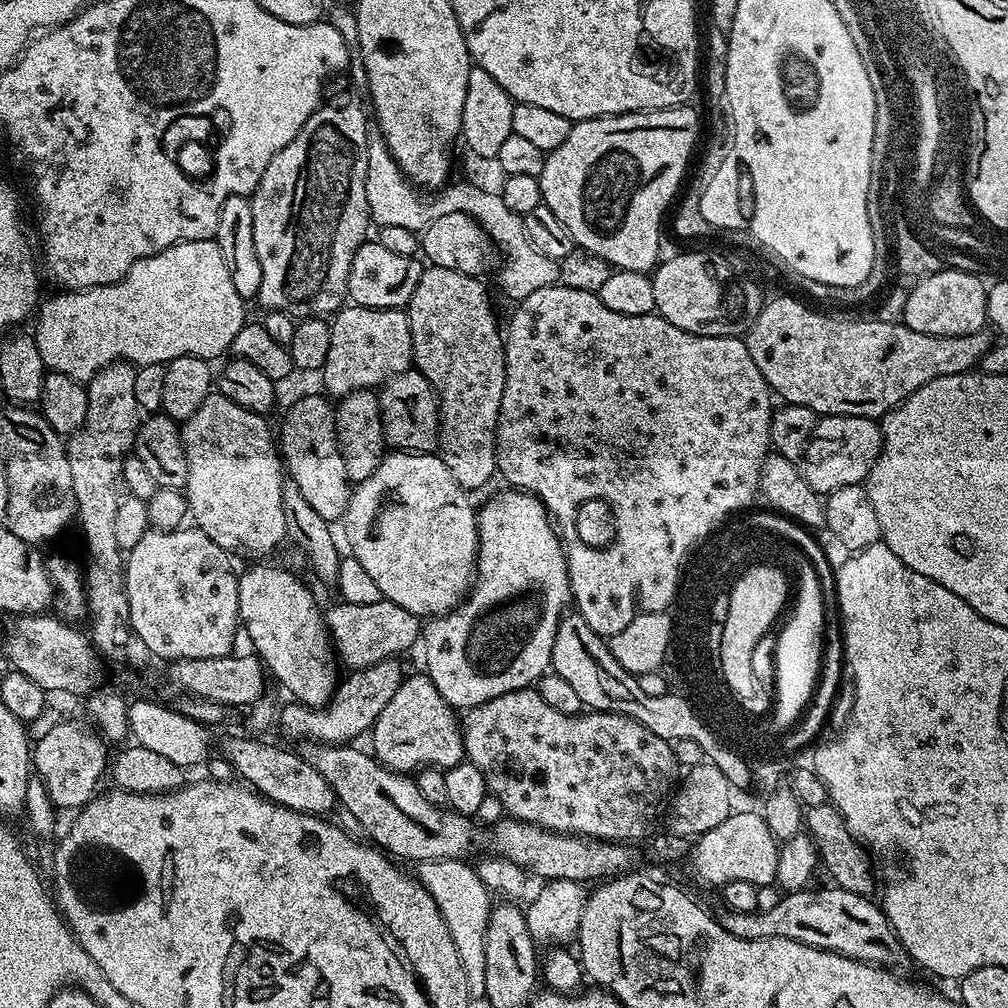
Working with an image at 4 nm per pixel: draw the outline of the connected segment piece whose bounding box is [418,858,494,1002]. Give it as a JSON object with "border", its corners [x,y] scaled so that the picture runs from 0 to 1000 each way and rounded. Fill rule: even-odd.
{"border":[[[456,851],[418,853],[415,857],[415,872],[417,878],[429,888],[431,895],[435,895],[435,903],[438,911],[442,911],[442,919],[446,919],[450,938],[454,938],[454,946],[462,962],[465,989],[476,994],[480,992],[482,982],[482,919],[490,893],[483,878],[475,871],[473,862],[468,857],[460,856],[464,855]]]}

